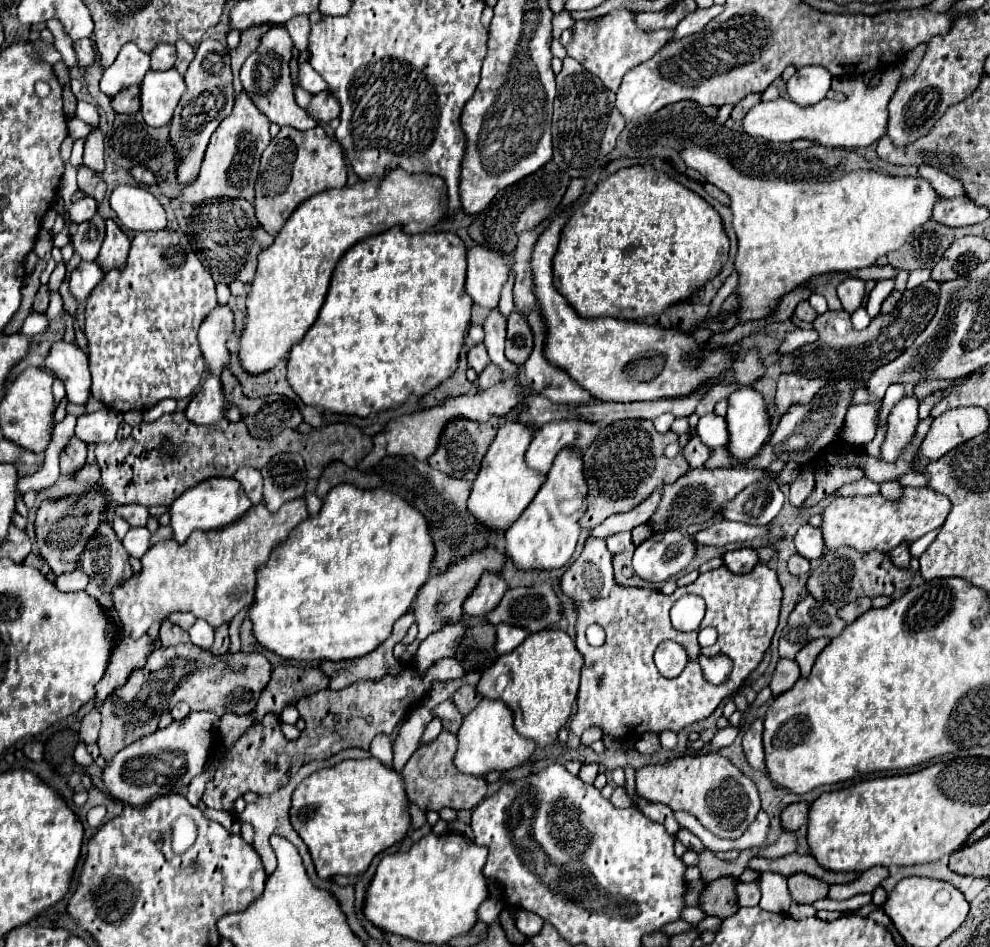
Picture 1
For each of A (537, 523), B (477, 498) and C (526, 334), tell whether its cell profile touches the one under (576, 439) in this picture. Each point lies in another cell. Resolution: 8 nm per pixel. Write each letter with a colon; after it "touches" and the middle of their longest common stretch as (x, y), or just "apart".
A: touches (559, 452)
B: touches (525, 458)
C: apart

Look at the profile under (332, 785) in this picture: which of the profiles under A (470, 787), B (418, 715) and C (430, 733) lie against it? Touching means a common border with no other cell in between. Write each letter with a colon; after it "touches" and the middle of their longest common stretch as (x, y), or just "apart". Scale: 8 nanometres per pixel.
A: touches (403, 787)
B: touches (396, 771)
C: apart

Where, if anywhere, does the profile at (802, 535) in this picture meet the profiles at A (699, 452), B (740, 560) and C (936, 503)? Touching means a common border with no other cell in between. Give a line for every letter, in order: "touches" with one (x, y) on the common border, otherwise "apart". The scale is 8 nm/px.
A: apart
B: apart
C: touches (822, 538)

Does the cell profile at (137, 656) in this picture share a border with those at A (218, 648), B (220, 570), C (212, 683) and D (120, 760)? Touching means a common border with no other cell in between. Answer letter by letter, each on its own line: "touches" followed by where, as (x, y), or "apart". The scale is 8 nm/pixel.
A: apart
B: touches (132, 637)
C: touches (130, 675)
D: apart

